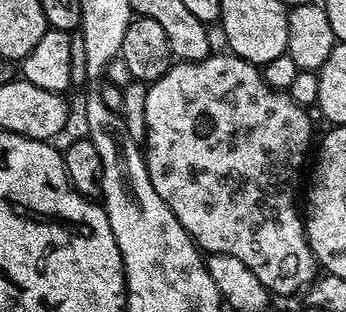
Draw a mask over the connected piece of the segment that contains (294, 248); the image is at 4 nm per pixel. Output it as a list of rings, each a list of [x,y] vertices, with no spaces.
[[[232,51],[214,53],[204,57],[201,61],[177,61],[170,64],[165,74],[147,88],[143,152],[145,166],[151,175],[151,183],[155,187],[155,191],[159,191],[159,199],[163,199],[163,203],[167,203],[167,207],[171,207],[175,219],[179,219],[179,223],[189,232],[189,236],[206,254],[222,253],[239,259],[274,294],[297,292],[300,294],[309,288],[309,284],[319,273],[318,261],[314,257],[312,247],[305,235],[305,223],[299,212],[299,201],[293,198],[293,184],[297,181],[297,168],[304,163],[305,156],[309,153],[309,144],[313,141],[313,121],[309,118],[309,113],[310,110],[296,102],[288,92],[271,88],[265,82],[264,72],[258,66],[241,57],[236,57]]]

